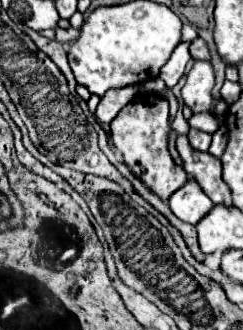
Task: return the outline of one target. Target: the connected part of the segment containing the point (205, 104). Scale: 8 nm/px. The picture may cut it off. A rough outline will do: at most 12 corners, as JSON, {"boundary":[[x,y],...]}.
{"boundary":[[194,60],[182,88],[192,112],[214,109],[226,114],[227,104],[210,96],[214,70],[208,60]]}

